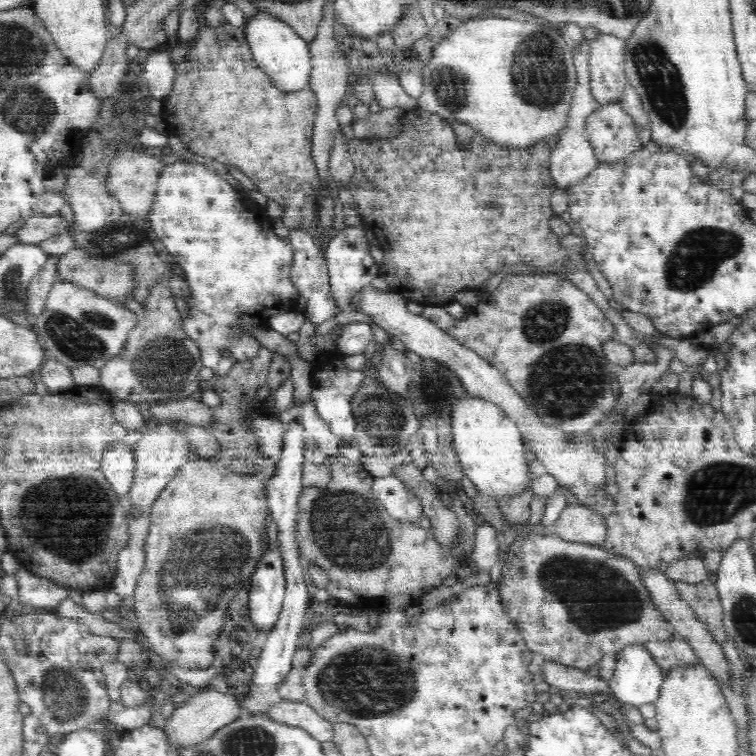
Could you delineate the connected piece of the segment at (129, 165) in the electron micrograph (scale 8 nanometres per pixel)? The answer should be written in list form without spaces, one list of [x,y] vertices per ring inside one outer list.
[[[120,150],[114,160],[111,161],[109,176],[105,183],[116,198],[120,201],[125,212],[138,217],[146,217],[157,194],[157,182],[161,173],[166,170],[168,164],[160,160],[160,153],[151,154],[145,151],[134,150],[133,152]]]

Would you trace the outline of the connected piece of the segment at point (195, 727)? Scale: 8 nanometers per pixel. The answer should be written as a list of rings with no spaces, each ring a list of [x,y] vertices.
[[[213,688],[202,689],[199,693],[192,695],[183,706],[175,708],[175,711],[168,717],[165,724],[166,732],[169,732],[170,740],[173,742],[200,742],[216,732],[216,728],[230,724],[241,716],[241,710],[247,695],[230,694],[230,692],[220,692]]]

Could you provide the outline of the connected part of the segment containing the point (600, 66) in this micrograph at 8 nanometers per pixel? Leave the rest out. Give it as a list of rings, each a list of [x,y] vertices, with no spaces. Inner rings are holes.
[[[600,33],[596,38],[587,40],[590,86],[592,96],[601,104],[619,103],[622,92],[629,86],[624,70],[624,50],[626,41],[616,35]]]

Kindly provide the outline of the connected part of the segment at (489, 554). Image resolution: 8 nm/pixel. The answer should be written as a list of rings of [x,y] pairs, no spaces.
[[[485,521],[477,523],[475,530],[475,542],[472,554],[472,562],[482,570],[490,570],[497,561],[499,553],[498,533],[492,524]]]

